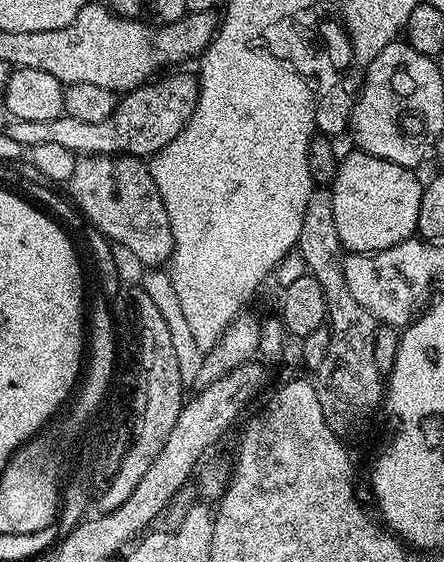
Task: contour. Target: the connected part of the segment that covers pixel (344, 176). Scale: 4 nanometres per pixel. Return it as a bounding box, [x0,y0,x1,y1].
[329,149,424,255]

